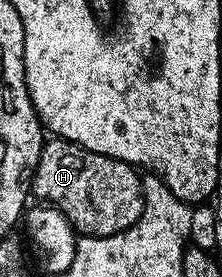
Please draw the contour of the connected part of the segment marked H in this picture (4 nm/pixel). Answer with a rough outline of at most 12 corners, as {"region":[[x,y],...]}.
{"region":[[70,140],[41,145],[38,201],[81,236],[110,236],[145,206],[132,164]]}

